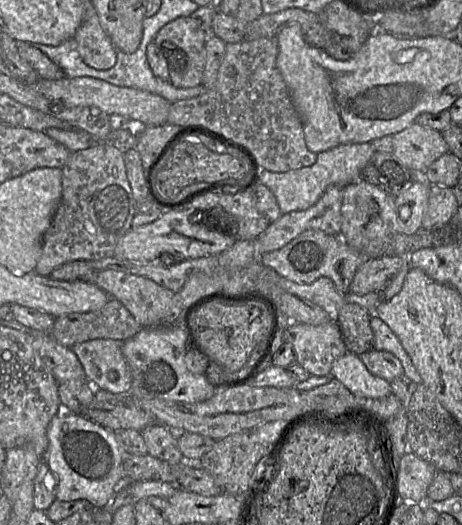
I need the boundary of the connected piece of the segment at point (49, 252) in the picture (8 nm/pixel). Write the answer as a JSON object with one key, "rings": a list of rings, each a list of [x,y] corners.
{"rings":[[[95,143],[88,149],[72,152],[62,169],[62,197],[51,223],[42,237],[42,251],[34,272],[50,276],[51,272],[71,261],[91,261],[113,257],[119,240],[132,228],[132,220],[138,212],[127,178],[124,153],[118,148]]]}

